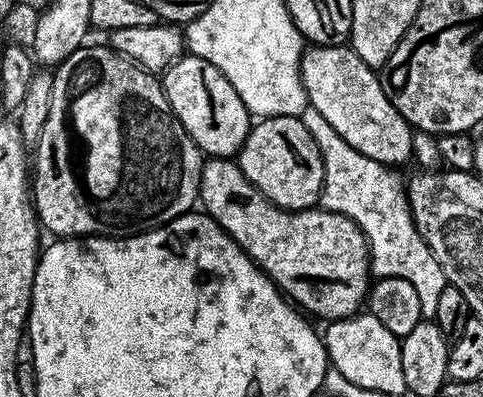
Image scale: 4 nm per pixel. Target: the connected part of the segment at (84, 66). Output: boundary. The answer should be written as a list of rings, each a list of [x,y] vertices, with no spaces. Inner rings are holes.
[[[83,46],[76,49],[74,53],[65,60],[63,64],[57,65],[56,71],[54,72],[54,81],[52,82],[52,106],[48,110],[48,122],[44,122],[44,134],[40,134],[38,143],[36,145],[36,151],[38,151],[38,157],[33,157],[32,160],[32,203],[34,206],[35,213],[38,218],[39,225],[43,229],[46,228],[51,232],[51,237],[54,238],[81,238],[84,236],[117,236],[119,238],[125,238],[133,236],[139,232],[151,232],[154,228],[158,228],[161,224],[167,224],[172,222],[178,216],[185,216],[187,212],[191,211],[195,207],[196,201],[198,200],[198,187],[200,186],[200,174],[202,173],[202,161],[204,159],[204,153],[198,144],[193,140],[190,135],[184,130],[184,126],[176,118],[176,114],[172,110],[172,106],[168,102],[166,97],[166,91],[162,89],[162,81],[155,73],[146,72],[144,69],[138,67],[137,64],[126,59],[125,56],[115,52],[113,48],[109,46],[103,46],[103,48],[90,48],[91,46]]]

